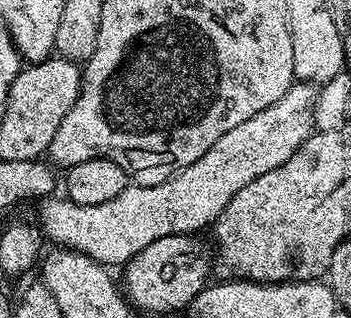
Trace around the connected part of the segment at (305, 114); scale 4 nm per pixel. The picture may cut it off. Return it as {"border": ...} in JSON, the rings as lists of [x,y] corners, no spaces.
{"border":[[[296,82],[291,89],[273,106],[261,110],[261,114],[253,114],[241,126],[233,126],[229,134],[221,134],[197,162],[193,162],[188,168],[182,168],[180,172],[170,176],[165,182],[157,182],[157,186],[141,186],[136,184],[121,190],[115,198],[109,198],[107,202],[101,202],[95,206],[81,206],[74,204],[72,200],[59,194],[52,194],[40,199],[39,217],[37,223],[46,239],[52,240],[52,245],[70,248],[72,252],[80,252],[89,258],[93,258],[101,265],[122,266],[135,257],[149,242],[157,242],[157,238],[166,236],[185,236],[198,233],[198,228],[214,225],[216,218],[229,206],[233,194],[241,190],[241,186],[249,186],[253,178],[261,174],[269,174],[269,170],[277,170],[281,162],[285,162],[292,154],[311,137],[314,120],[311,110],[315,106],[316,89],[310,84]]]}

